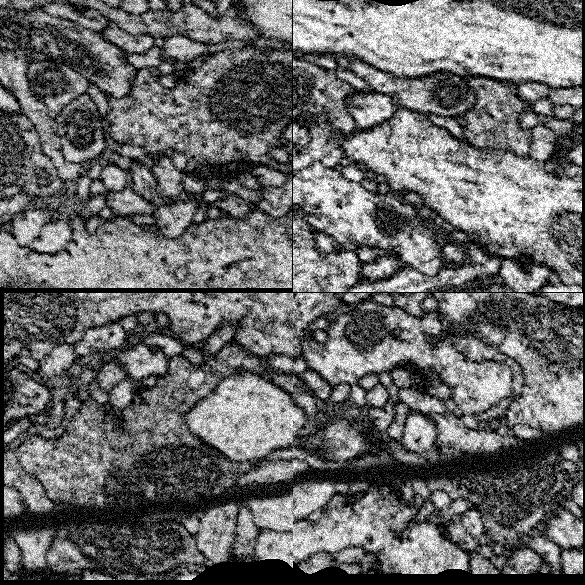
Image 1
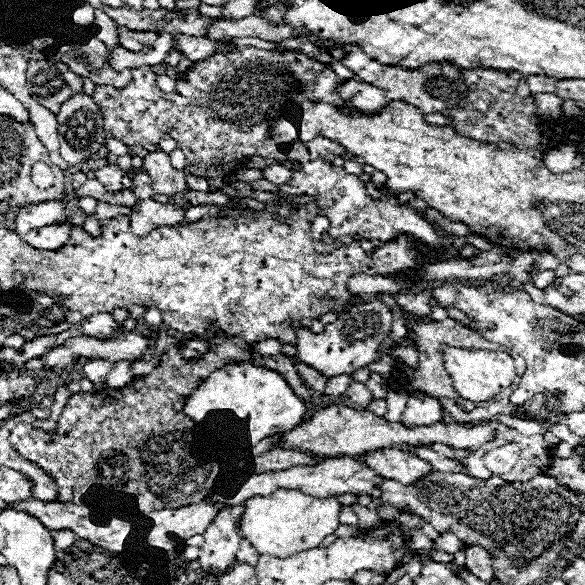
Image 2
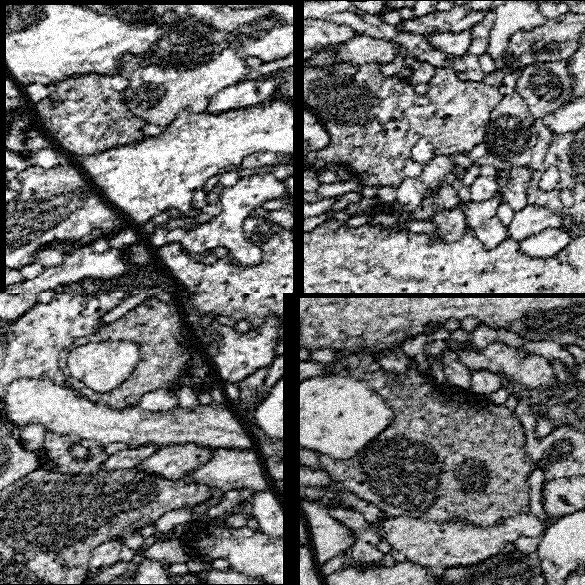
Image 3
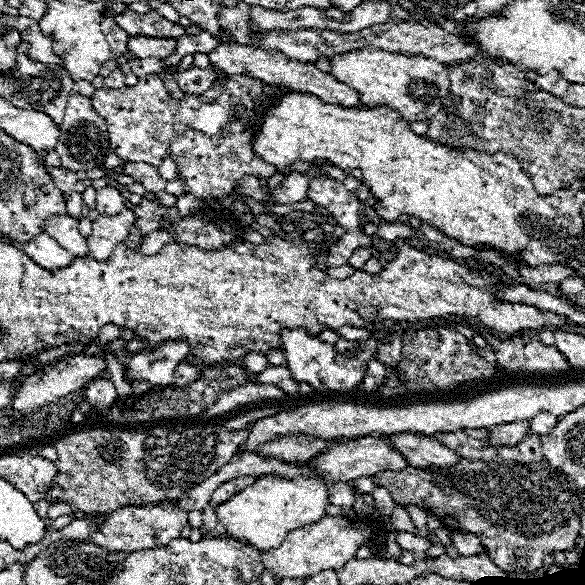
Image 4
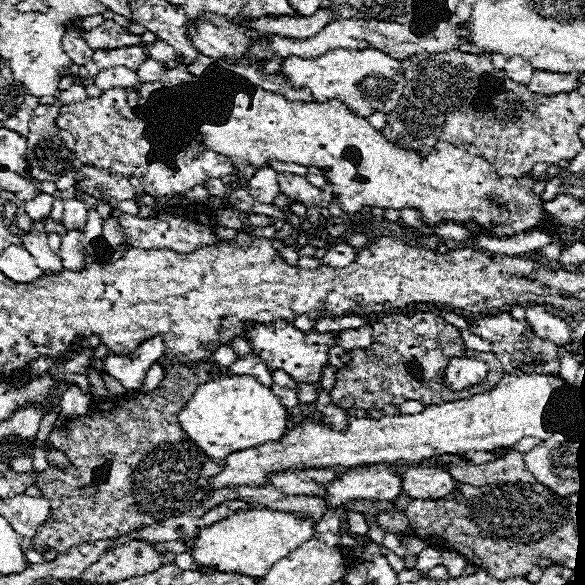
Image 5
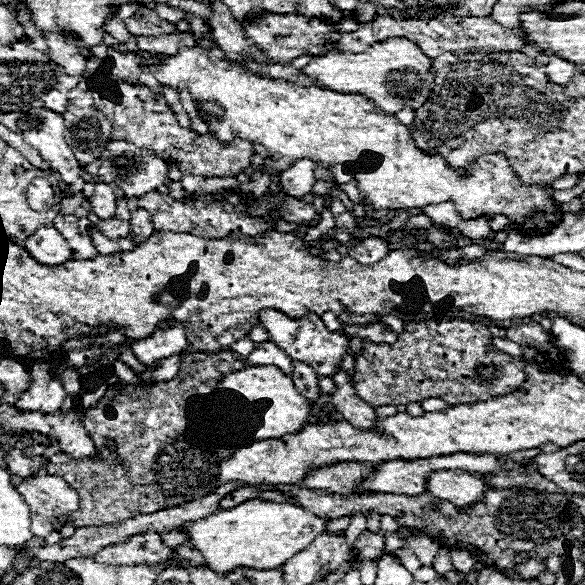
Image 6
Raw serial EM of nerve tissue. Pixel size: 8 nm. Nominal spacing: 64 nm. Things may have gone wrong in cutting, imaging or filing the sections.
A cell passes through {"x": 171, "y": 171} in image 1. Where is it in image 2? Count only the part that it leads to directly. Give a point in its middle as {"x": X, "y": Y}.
{"x": 167, "y": 181}

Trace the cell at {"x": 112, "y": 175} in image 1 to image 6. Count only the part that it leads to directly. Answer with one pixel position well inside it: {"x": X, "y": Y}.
{"x": 103, "y": 203}

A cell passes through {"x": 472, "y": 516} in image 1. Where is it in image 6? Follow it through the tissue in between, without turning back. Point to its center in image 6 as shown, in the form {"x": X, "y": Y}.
{"x": 464, "y": 563}

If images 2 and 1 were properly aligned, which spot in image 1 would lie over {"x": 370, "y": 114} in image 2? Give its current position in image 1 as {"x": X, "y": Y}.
{"x": 368, "y": 120}

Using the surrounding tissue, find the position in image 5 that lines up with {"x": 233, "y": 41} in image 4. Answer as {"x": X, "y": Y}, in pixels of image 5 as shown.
{"x": 192, "y": 44}

